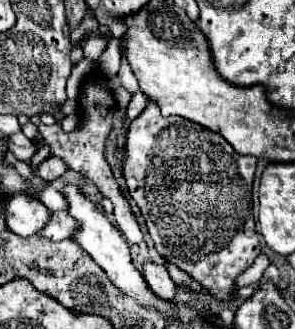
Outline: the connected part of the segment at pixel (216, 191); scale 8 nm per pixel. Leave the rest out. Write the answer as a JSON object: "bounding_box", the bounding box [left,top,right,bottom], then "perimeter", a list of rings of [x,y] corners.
{"bounding_box":[125,101,261,297],"perimeter":[[[149,101],[145,111],[131,121],[125,141],[125,181],[131,191],[129,195],[143,215],[159,255],[189,273],[213,297],[221,293],[233,295],[239,289],[237,275],[241,269],[253,265],[255,257],[261,253],[251,203],[257,159],[235,153],[235,149],[231,149],[223,137],[195,125],[193,121],[183,117],[161,117],[159,107],[153,101]]]}

